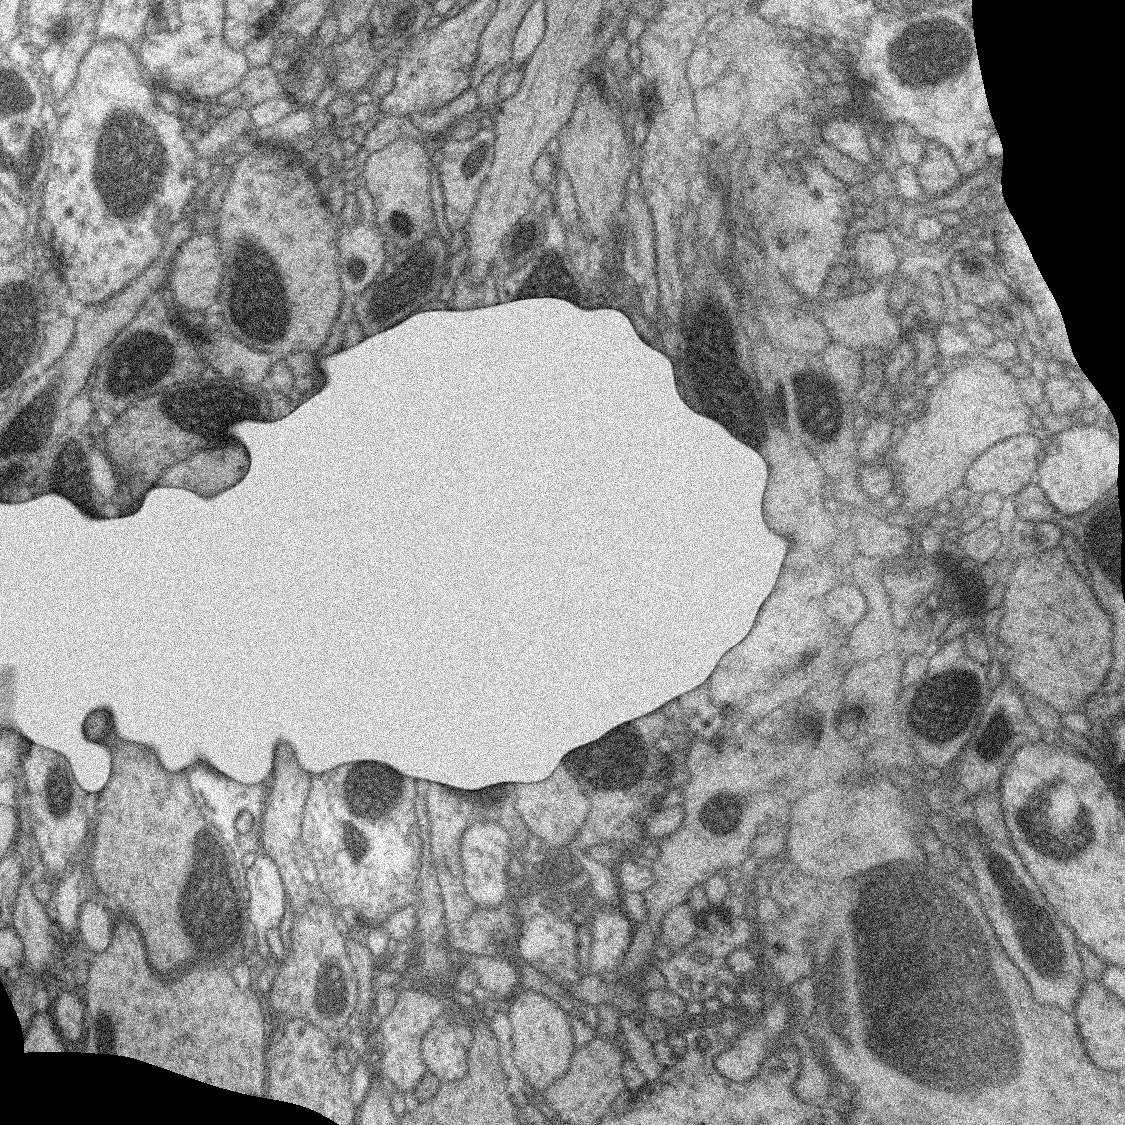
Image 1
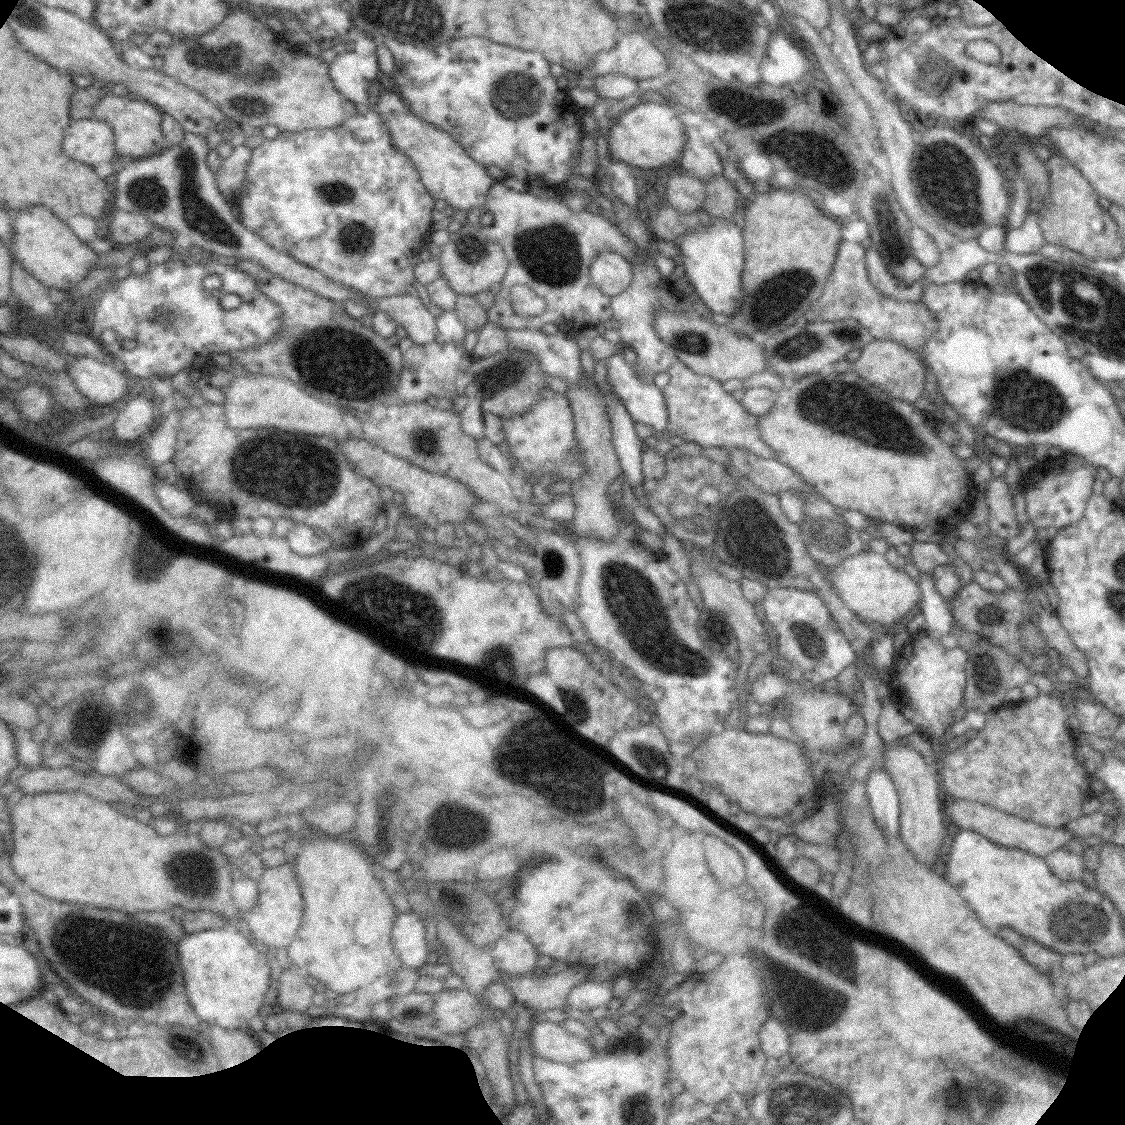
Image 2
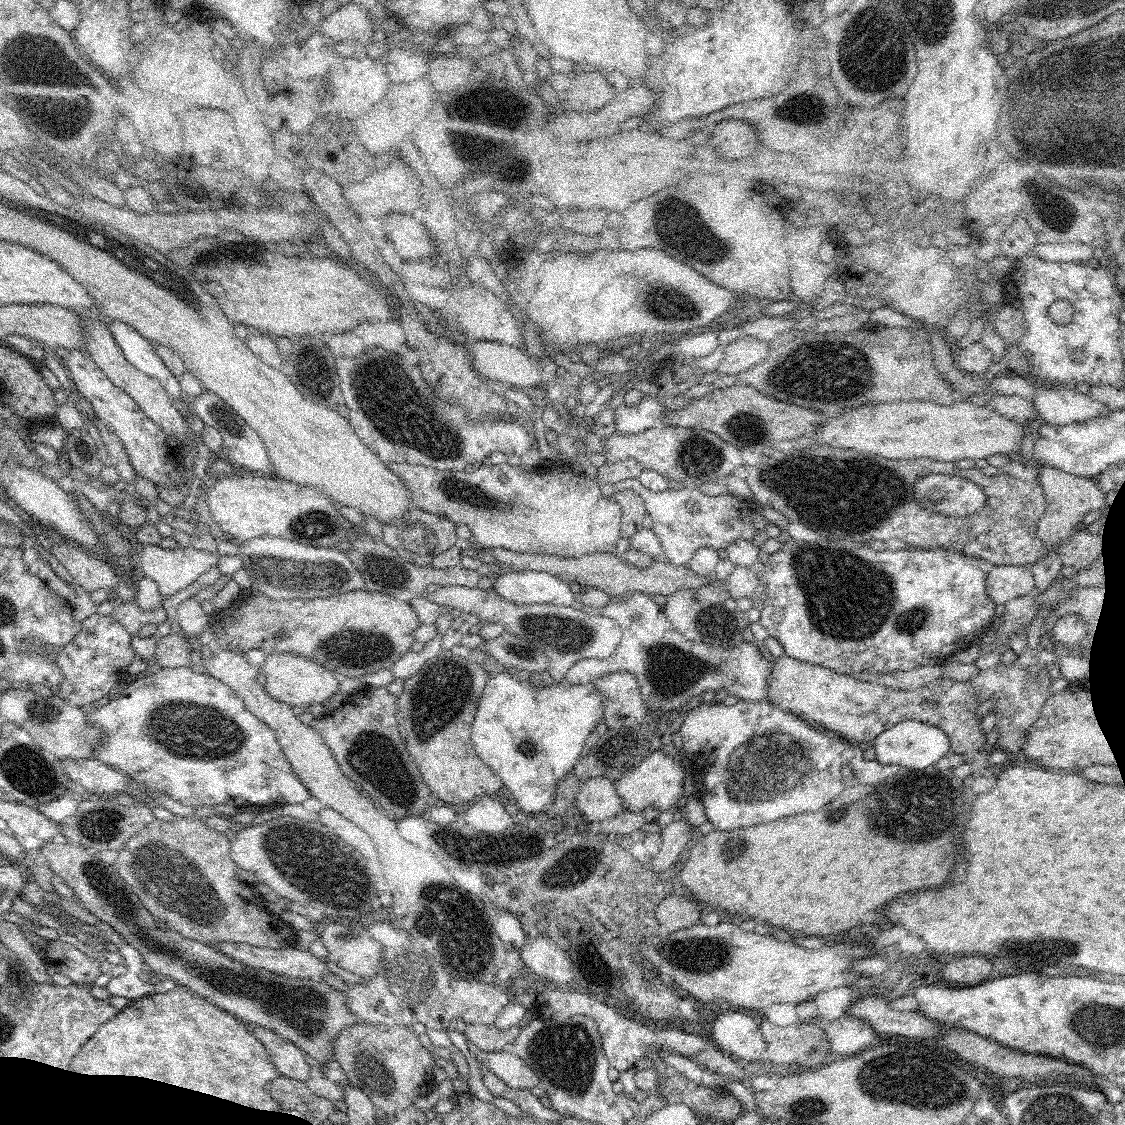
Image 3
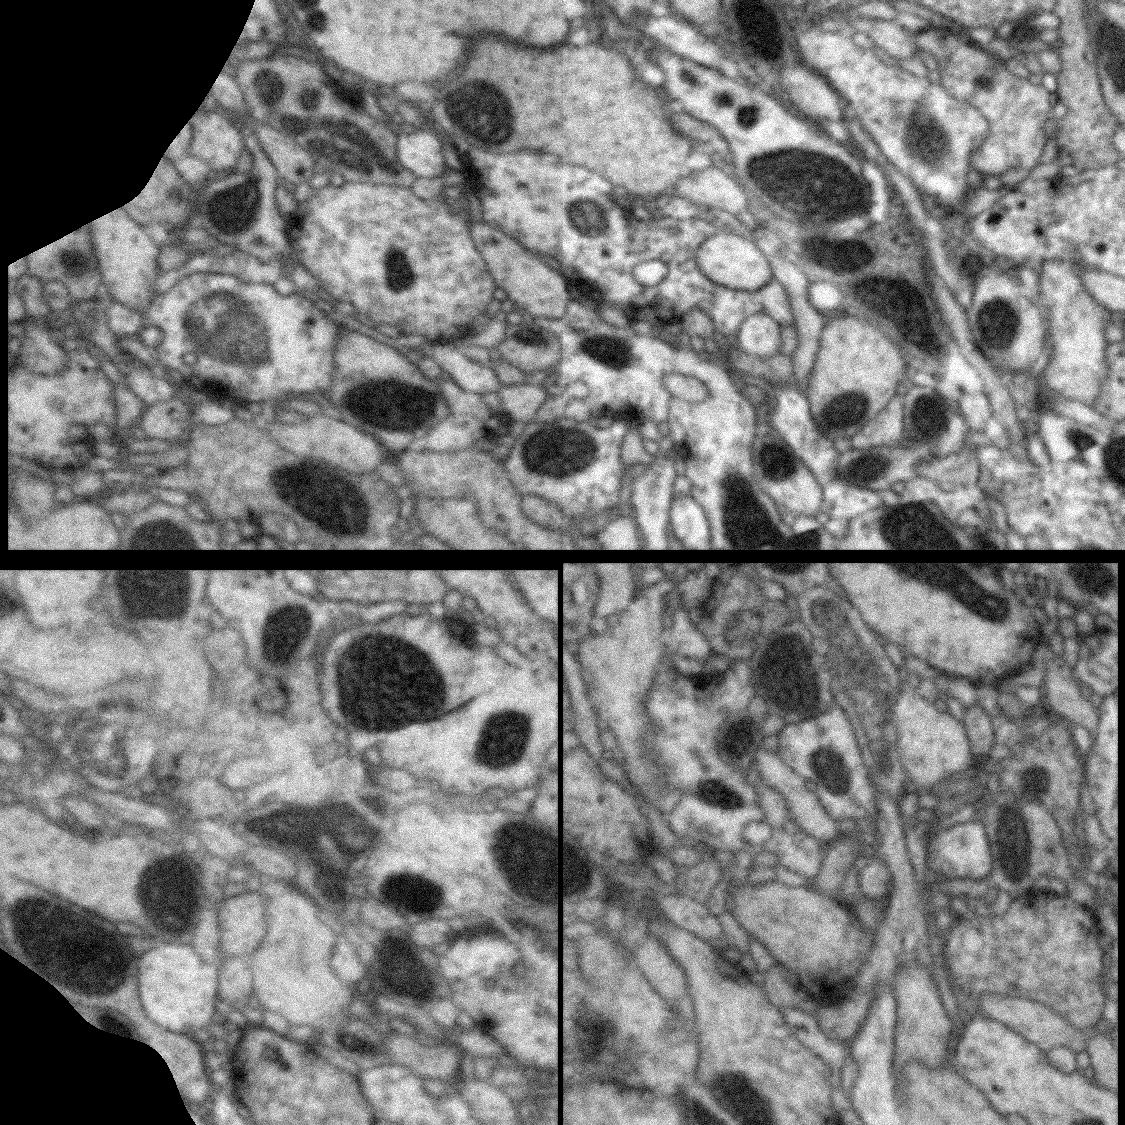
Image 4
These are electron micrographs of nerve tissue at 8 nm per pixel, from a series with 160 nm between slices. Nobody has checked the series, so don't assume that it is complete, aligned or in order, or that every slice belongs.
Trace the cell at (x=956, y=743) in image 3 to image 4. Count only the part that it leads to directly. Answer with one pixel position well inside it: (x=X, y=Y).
(x=542, y=292)

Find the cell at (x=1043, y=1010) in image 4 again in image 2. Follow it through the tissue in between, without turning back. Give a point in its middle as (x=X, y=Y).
(x=1005, y=830)

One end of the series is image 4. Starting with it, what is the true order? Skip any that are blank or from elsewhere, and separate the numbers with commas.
4, 2, 1, 3

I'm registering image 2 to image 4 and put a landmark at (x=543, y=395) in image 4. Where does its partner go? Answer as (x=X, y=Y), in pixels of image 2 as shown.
(x=485, y=317)

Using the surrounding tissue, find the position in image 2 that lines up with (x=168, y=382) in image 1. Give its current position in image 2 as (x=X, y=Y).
(x=817, y=300)

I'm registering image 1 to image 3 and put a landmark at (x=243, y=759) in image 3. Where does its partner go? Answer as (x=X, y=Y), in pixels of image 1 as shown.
(x=114, y=239)

